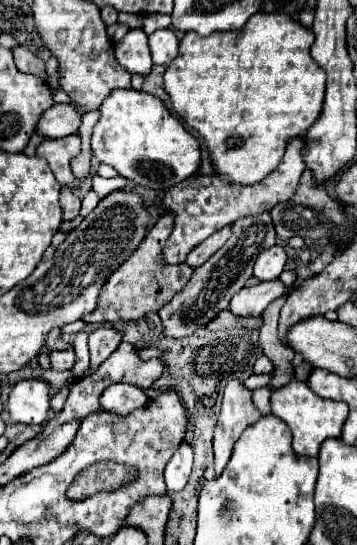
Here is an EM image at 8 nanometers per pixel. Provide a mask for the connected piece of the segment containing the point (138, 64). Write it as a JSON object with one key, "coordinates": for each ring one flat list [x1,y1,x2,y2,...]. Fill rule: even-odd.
{"coordinates":[[142,28,128,30,126,36,114,44,116,48,116,60,122,68,130,70,132,74,146,76,152,68,152,58,148,50,148,36]]}

